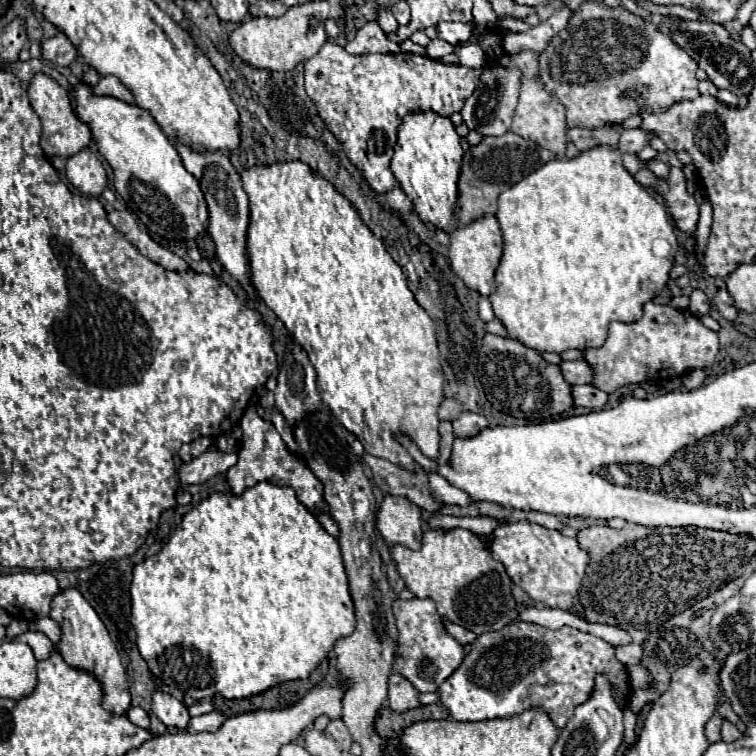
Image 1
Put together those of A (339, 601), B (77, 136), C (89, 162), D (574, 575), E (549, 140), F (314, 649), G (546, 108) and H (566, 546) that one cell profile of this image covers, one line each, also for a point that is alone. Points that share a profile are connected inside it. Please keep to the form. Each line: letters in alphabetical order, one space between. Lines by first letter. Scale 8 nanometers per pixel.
A F
B
C
D H
E G

